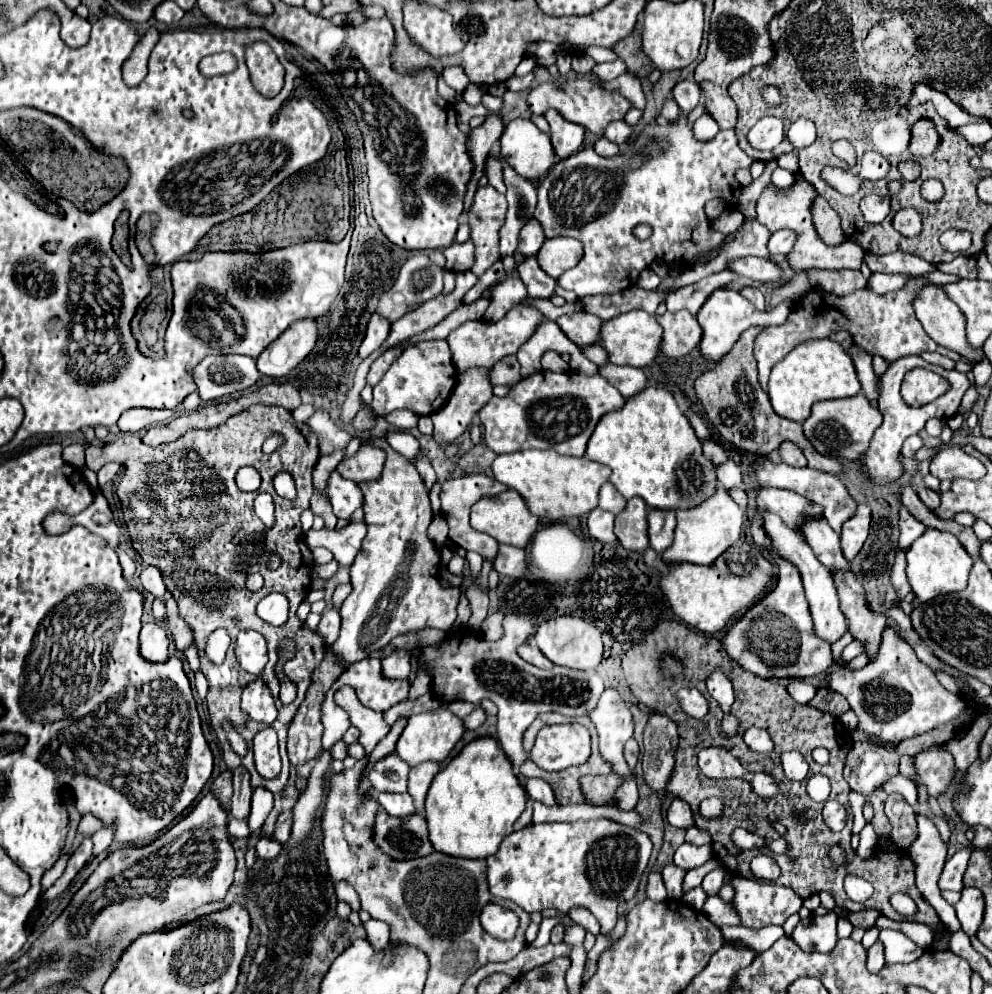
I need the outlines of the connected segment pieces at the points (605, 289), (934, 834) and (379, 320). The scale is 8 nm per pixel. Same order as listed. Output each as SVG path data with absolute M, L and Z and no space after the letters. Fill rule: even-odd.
M680 115L676 123L648 123L614 157L600 157L594 147L582 147L568 159L558 161L548 171L544 181L538 183L536 219L542 223L546 237L574 237L584 245L584 257L574 269L560 275L558 285L568 291L574 291L578 297L616 293L636 285L638 275L658 259L672 267L706 265L706 255L718 249L724 243L726 235L714 231L706 213L700 215L700 209L708 199L720 199L726 207L738 207L742 185L736 179L736 171L750 169L754 161L756 159L752 159L738 147L734 131L718 131L714 139L698 141L692 133L692 123L686 115ZM642 223L652 227L652 235L648 239L638 239L634 235L634 227Z
M918 815L918 839L910 845L908 855L914 857L916 863L916 887L924 895L924 899L936 909L942 923L950 933L960 929L960 921L956 919L956 911L950 903L940 897L938 877L946 863L946 845L938 835L938 827L926 815Z
M374 313L370 317L368 329L366 329L366 337L364 337L364 341L362 341L360 349L358 349L360 359L366 359L370 353L374 353L386 341L388 333L390 333L390 323L384 317L380 317L378 313Z

